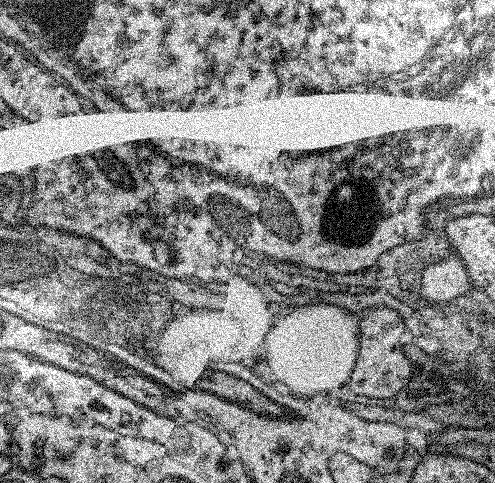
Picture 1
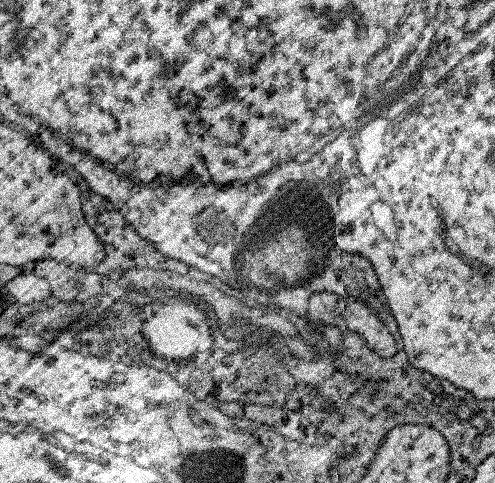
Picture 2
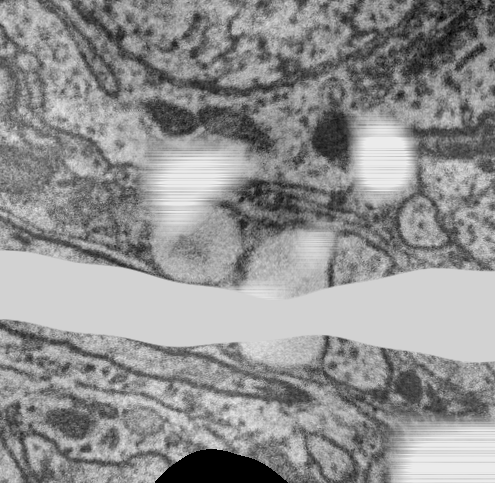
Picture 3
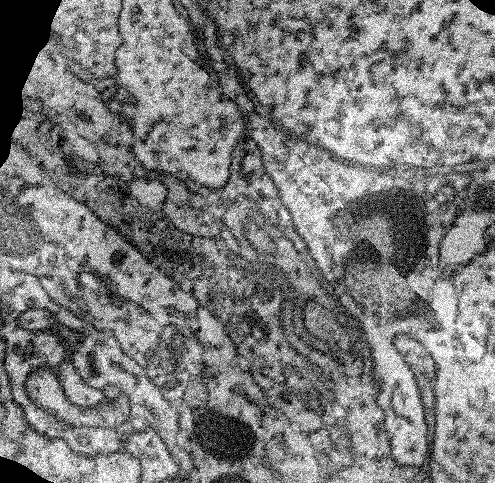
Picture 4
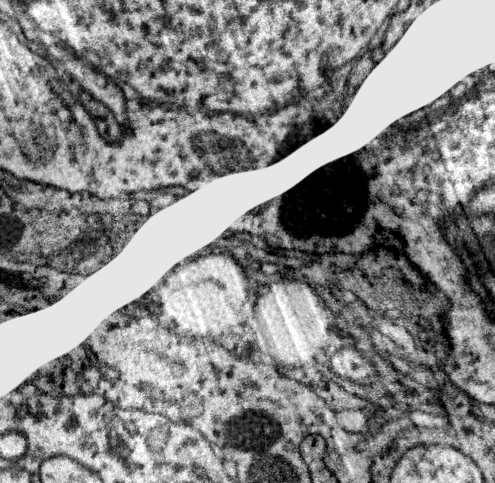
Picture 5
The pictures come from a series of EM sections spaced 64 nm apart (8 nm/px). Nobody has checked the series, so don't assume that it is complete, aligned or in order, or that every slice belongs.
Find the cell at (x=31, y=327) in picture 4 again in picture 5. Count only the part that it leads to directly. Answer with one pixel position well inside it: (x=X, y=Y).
(x=11, y=447)

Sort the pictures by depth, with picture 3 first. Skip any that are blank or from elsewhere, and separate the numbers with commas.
3, 1, 5, 2, 4

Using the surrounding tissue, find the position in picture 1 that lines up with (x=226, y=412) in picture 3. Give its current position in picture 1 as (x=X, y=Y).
(x=256, y=442)

